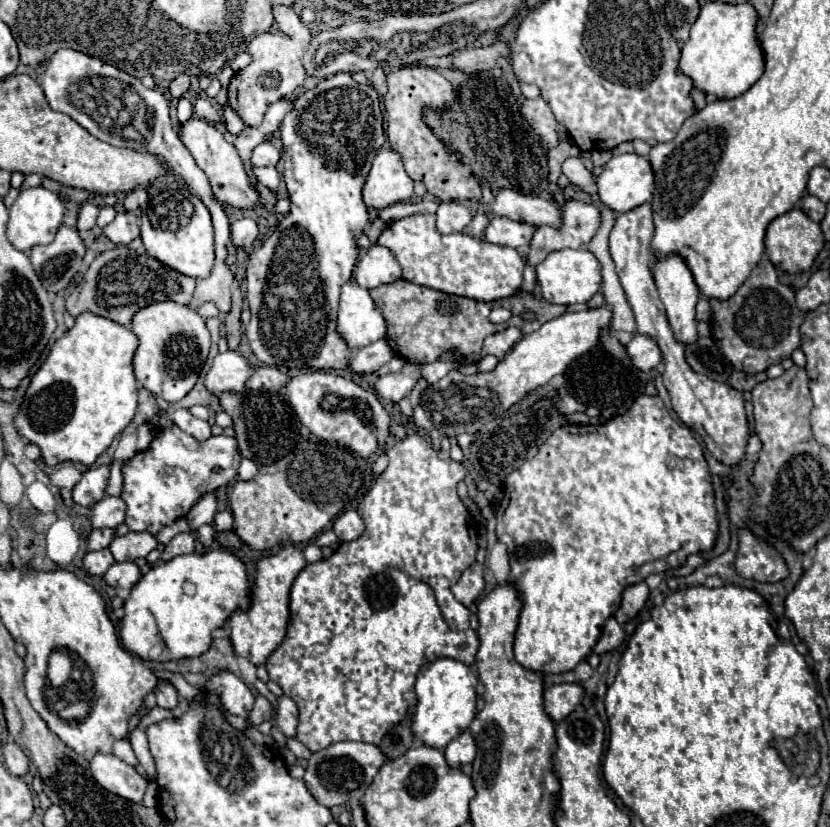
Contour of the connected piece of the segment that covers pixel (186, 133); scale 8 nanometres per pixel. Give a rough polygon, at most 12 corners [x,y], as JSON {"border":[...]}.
{"border":[[192,117],[182,143],[222,205],[258,205],[238,149]]}

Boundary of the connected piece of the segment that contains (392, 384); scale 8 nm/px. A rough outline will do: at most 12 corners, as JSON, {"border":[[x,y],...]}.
{"border":[[408,361],[400,373],[378,377],[374,389],[398,403],[420,381],[420,365]]}

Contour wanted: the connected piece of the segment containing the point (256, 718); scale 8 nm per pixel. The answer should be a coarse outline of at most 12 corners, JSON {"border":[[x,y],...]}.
{"border":[[256,697],[248,721],[260,725],[272,721],[272,705],[266,697]]}

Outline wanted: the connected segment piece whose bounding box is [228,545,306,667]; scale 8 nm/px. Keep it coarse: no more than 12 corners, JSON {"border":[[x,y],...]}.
{"border":[[286,545],[256,563],[252,605],[230,617],[234,653],[256,667],[288,631],[306,567]]}

